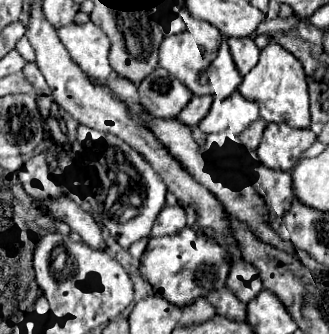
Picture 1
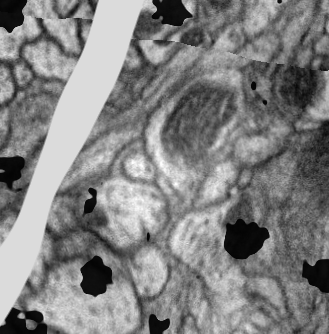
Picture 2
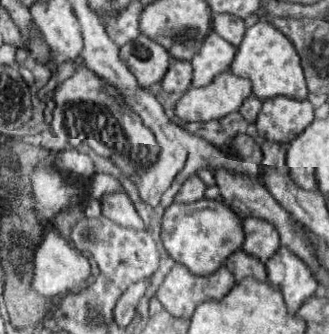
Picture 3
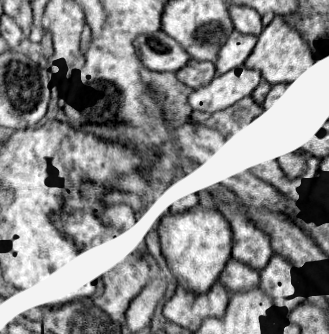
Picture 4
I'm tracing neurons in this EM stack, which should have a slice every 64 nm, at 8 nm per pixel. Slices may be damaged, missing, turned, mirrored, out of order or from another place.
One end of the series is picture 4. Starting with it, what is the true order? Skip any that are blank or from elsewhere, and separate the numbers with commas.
4, 3, 2, 1

